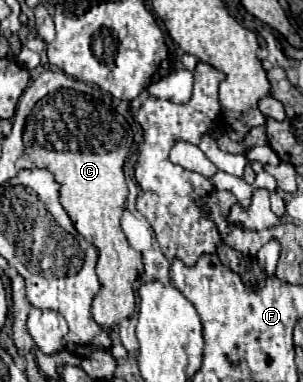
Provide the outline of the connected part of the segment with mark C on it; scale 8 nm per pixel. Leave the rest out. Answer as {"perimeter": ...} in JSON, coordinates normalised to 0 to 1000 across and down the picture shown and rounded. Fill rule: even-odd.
{"perimeter":[[[251,204],[125,262],[99,309],[86,309],[86,403],[125,440],[158,440],[185,461],[205,482],[198,529],[211,550],[251,602],[330,654],[317,712],[337,754],[304,791],[304,827],[337,859],[436,827],[449,806],[442,738],[475,707],[469,665],[422,639],[396,597],[396,565],[422,518],[403,435],[429,377],[429,346],[409,319],[383,293],[370,304],[370,251]]]}

